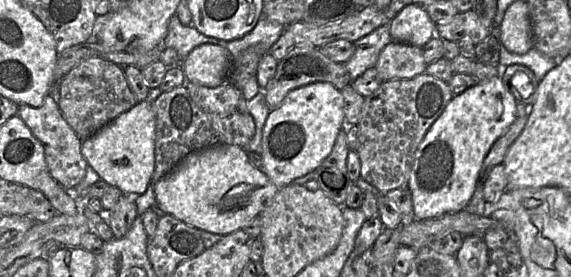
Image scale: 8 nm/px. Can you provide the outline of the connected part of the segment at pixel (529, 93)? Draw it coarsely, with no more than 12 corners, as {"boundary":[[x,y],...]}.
{"boundary":[[511,64],[500,75],[518,103],[533,104],[538,80]]}

